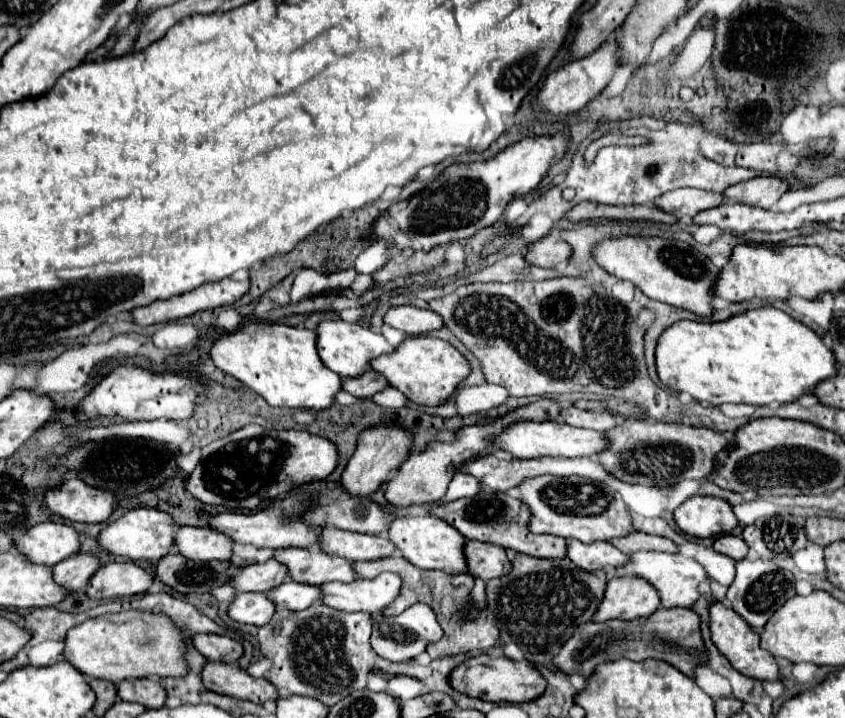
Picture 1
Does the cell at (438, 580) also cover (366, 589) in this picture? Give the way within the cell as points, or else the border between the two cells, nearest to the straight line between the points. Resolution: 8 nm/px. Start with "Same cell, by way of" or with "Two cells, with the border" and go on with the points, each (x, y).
Two cells, with the border (358, 577), (375, 579), (385, 572), (392, 572), (402, 576), (403, 585), (398, 599), (390, 606), (387, 606), (383, 613)

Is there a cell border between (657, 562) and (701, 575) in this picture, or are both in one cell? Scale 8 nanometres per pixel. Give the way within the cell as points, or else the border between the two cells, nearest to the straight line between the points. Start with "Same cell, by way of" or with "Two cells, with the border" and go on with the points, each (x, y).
Same cell, by way of (679, 567)

